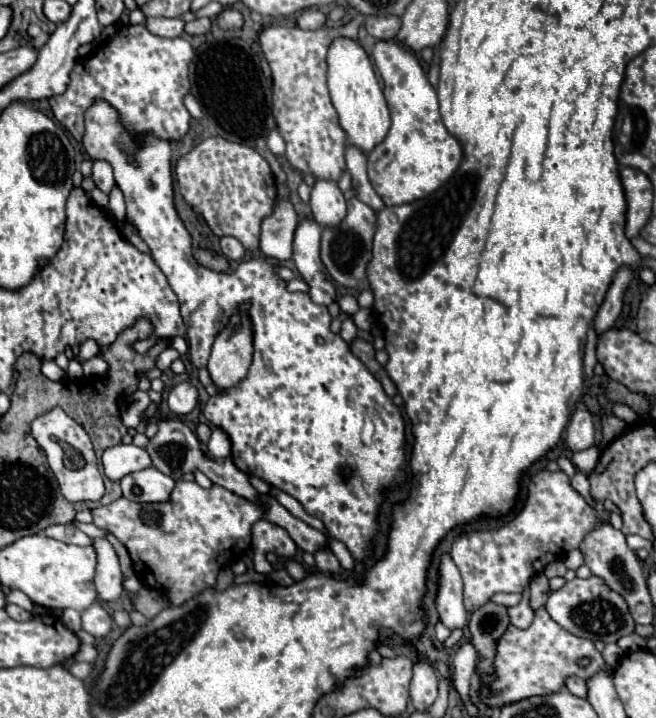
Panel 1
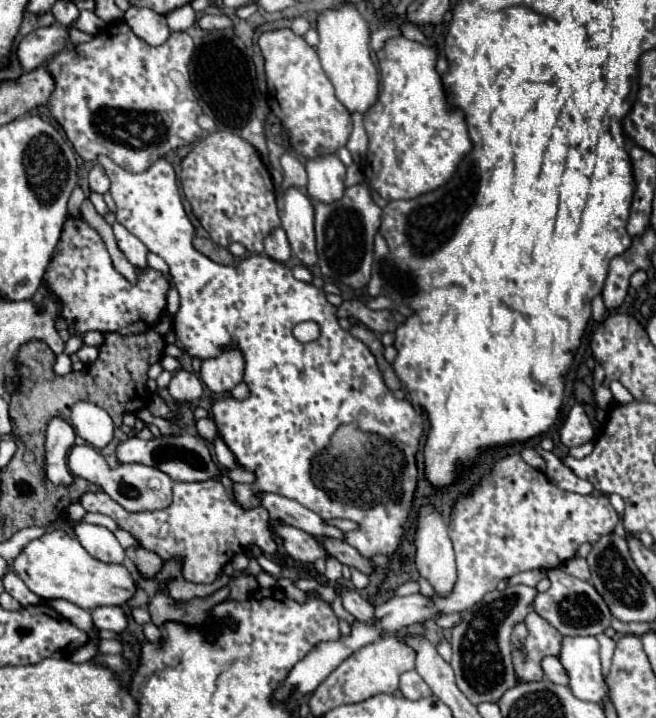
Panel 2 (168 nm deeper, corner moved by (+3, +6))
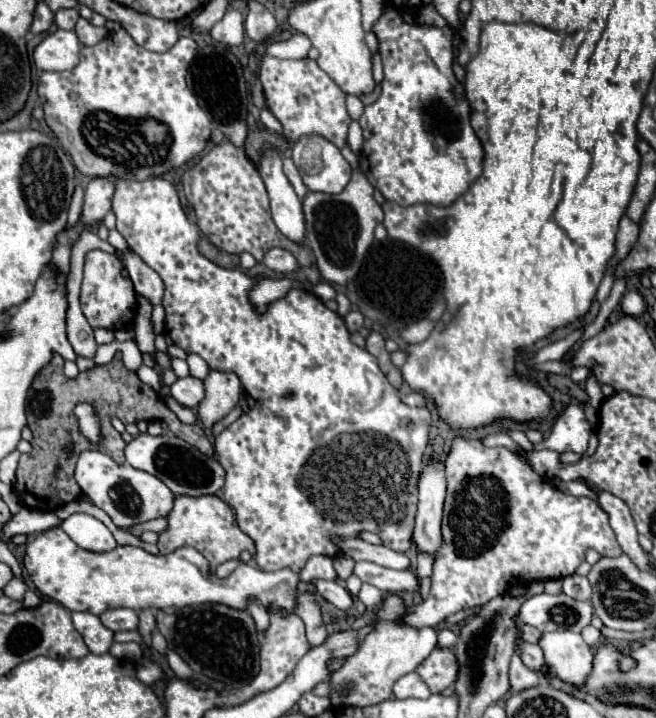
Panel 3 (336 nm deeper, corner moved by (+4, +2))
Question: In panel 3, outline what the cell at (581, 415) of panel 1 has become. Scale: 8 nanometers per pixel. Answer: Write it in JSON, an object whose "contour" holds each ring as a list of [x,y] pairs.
{"contour":[[[570,404],[556,420],[552,434],[544,438],[540,444],[534,444],[534,450],[550,448],[556,452],[572,450],[580,456],[588,450],[588,438],[591,437],[592,427],[586,420],[580,404]]]}

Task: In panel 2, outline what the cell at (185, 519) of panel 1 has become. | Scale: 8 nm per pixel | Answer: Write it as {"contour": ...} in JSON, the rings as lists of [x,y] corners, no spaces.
{"contour":[[[219,480],[205,482],[175,482],[173,500],[163,510],[127,512],[121,504],[113,502],[103,492],[87,492],[81,496],[81,504],[87,512],[101,512],[117,522],[119,528],[133,534],[145,550],[155,552],[163,560],[181,558],[183,578],[187,582],[211,584],[223,566],[249,544],[261,546],[267,558],[277,558],[277,544],[269,532],[269,512],[263,506],[243,508],[233,500]]]}

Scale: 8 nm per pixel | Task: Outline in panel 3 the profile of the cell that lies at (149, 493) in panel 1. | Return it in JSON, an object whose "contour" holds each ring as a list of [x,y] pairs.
{"contour":[[[86,450],[80,454],[76,464],[76,482],[82,492],[102,508],[118,528],[130,528],[160,516],[168,516],[174,506],[174,494],[156,476],[136,470],[130,464],[116,464],[108,454],[98,450]]]}

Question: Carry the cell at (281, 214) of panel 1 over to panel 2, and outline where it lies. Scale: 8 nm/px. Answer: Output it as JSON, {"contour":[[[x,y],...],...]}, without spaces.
{"contour":[[[281,226],[273,228],[273,232],[265,238],[265,254],[277,262],[285,262],[291,256],[291,246]]]}

